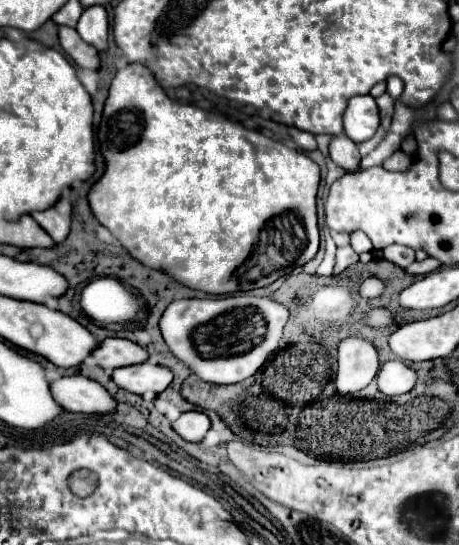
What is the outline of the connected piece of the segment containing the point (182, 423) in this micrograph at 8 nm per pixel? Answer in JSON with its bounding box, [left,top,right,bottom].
[171,411,209,441]

